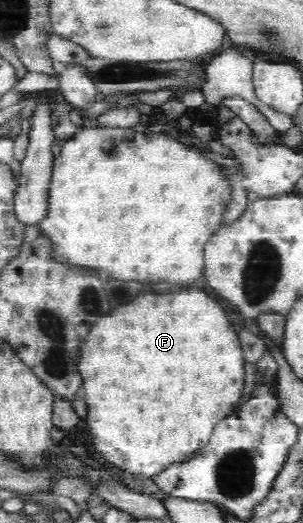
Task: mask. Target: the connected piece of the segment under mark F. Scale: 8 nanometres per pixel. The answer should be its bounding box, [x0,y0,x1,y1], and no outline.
[78,288,247,477]

